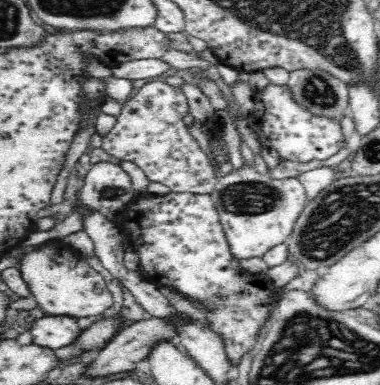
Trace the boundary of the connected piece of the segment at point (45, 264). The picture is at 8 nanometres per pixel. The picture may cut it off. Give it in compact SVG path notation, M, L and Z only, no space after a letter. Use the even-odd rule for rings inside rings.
M57 242L57 246L39 246L39 250L21 256L19 262L29 292L37 298L39 308L45 310L47 316L69 316L79 320L85 316L103 314L107 308L113 306L113 296L107 290L103 276L95 272L81 254L77 254L71 246L65 246L63 242Z

